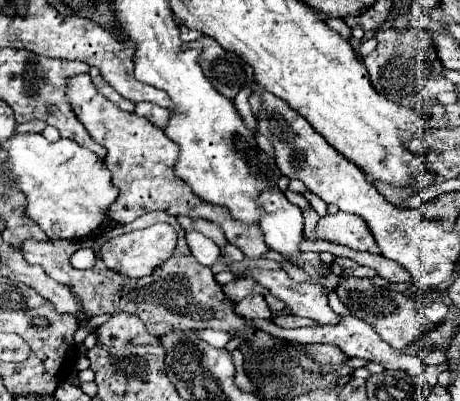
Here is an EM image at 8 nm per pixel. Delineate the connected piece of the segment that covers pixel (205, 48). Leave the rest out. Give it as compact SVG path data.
M199 37L197 41L185 43L183 49L199 49L199 65L213 87L233 99L243 87L253 83L253 69L239 55L223 49L211 37Z

